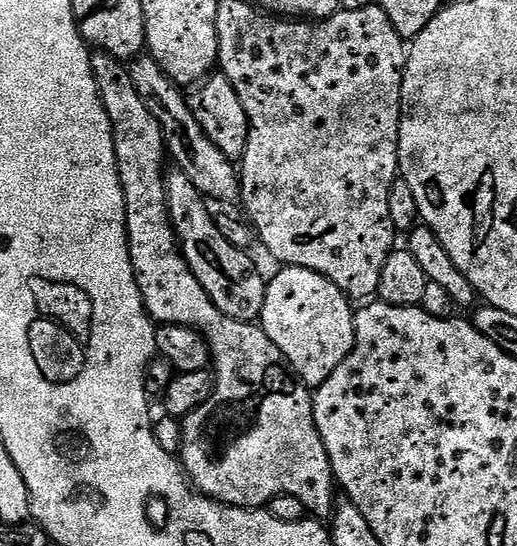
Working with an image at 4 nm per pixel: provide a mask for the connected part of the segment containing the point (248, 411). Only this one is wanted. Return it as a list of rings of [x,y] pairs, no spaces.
[[[95,51],[91,55],[90,65],[98,93],[104,102],[104,110],[108,110],[108,118],[114,124],[116,166],[120,174],[120,186],[124,190],[132,270],[136,274],[142,300],[146,303],[146,312],[159,325],[175,324],[194,328],[205,336],[210,348],[214,393],[181,421],[180,463],[186,469],[191,484],[203,496],[219,500],[222,504],[231,504],[234,508],[258,510],[269,505],[272,498],[292,494],[292,498],[300,498],[300,502],[304,502],[307,513],[318,518],[333,517],[336,481],[328,450],[324,450],[320,430],[316,430],[311,389],[295,379],[261,323],[228,318],[212,302],[212,298],[208,298],[204,286],[200,286],[196,274],[192,274],[187,266],[176,229],[170,222],[166,205],[168,153],[160,122],[152,115],[152,110],[144,106],[144,98],[140,98],[140,90],[136,90],[130,69],[123,61],[107,52]]]

